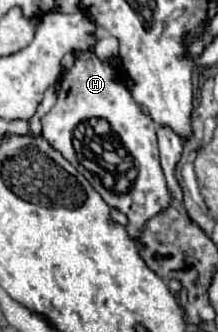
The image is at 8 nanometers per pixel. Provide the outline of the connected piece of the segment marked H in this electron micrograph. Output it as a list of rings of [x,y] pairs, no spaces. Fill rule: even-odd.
[[[81,52],[77,54],[77,62],[71,70],[67,70],[59,82],[59,100],[57,104],[41,118],[41,134],[47,138],[47,142],[59,150],[77,170],[83,174],[91,186],[103,196],[103,200],[111,206],[123,212],[129,218],[129,236],[133,240],[139,240],[139,230],[143,230],[143,222],[147,218],[155,218],[159,210],[165,210],[171,206],[167,182],[163,176],[163,170],[159,166],[159,150],[157,150],[157,124],[149,118],[147,112],[133,100],[129,88],[123,82],[123,76],[117,72],[113,64],[101,62],[93,52]],[[91,118],[107,120],[111,132],[121,140],[123,150],[131,156],[135,170],[85,170],[85,166],[77,160],[75,148],[73,148],[73,130]],[[105,172],[115,180],[129,178],[127,192],[115,192],[105,182]],[[133,194],[143,194],[143,200],[137,204]]]

